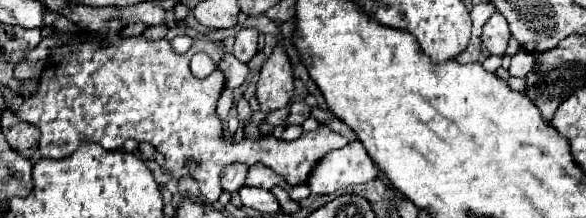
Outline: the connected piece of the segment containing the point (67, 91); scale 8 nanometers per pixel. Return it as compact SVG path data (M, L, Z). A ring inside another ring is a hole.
M113 16L103 30L89 34L71 32L71 42L49 54L37 92L25 98L17 110L17 118L21 122L41 128L39 152L43 158L61 160L71 156L83 142L101 144L109 152L117 150L117 144L123 144L129 138L149 142L165 156L163 170L167 170L175 180L183 176L195 178L201 194L215 202L221 194L219 172L227 164L263 164L283 176L287 184L301 186L307 182L311 170L321 158L349 144L345 136L329 130L327 126L321 126L315 132L303 132L293 142L277 140L275 136L227 142L221 120L215 114L215 104L225 88L223 72L215 68L213 74L199 80L189 70L191 56L197 52L211 54L213 62L219 64L223 60L221 46L211 40L197 38L189 52L175 54L167 38L121 38L123 28L125 24ZM91 34L99 36L99 40L89 40ZM189 162L197 164L195 172L187 172Z

